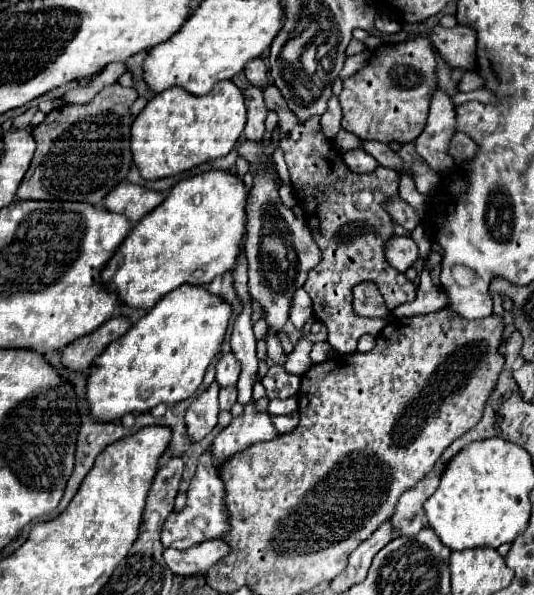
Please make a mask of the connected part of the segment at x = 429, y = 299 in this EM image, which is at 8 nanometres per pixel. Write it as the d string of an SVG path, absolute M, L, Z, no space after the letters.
M423 270L421 272L421 284L417 290L417 298L411 304L403 304L393 312L395 318L417 316L417 314L429 314L429 312L439 312L441 308L445 308L445 294L441 288L437 288L431 278L429 272Z

